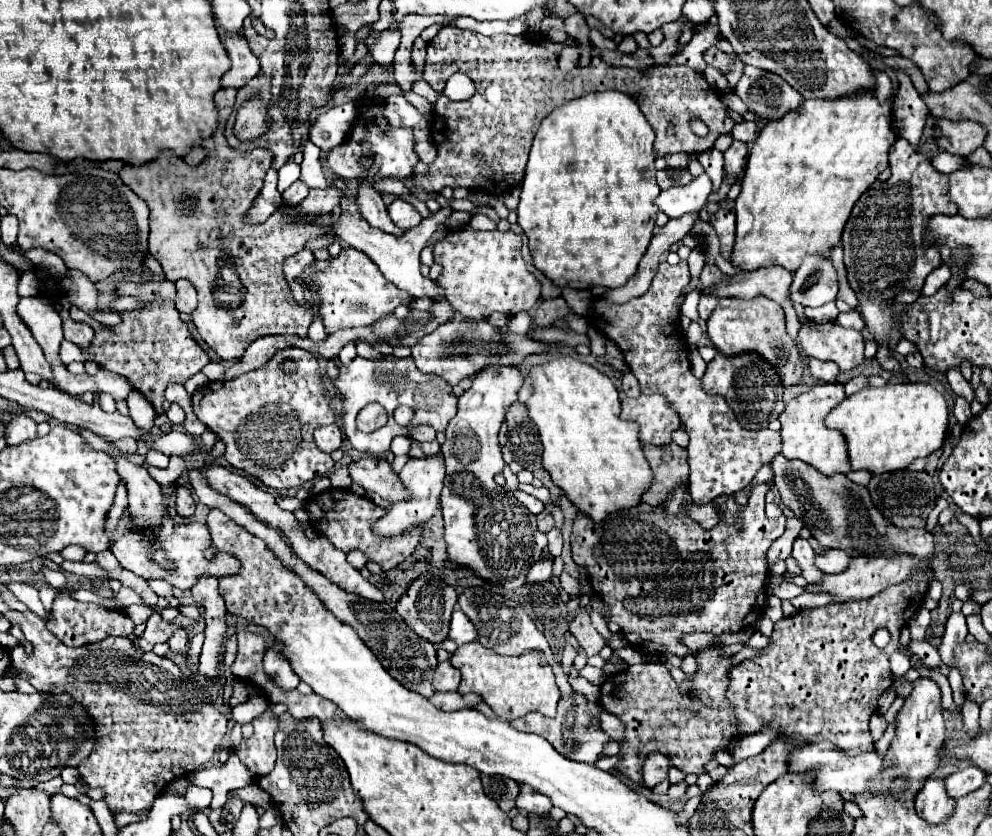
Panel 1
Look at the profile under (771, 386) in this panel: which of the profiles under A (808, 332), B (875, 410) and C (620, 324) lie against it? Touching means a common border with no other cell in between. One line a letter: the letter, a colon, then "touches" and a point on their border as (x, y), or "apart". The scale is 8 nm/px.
A: apart
B: apart
C: touches (730, 407)

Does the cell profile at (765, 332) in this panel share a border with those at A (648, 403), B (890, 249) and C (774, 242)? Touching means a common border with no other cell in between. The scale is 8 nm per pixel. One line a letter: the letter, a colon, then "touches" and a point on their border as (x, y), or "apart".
A: apart
B: apart
C: apart

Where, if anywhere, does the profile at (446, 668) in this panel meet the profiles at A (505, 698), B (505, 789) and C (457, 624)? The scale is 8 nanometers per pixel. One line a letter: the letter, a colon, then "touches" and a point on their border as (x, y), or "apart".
A: touches (459, 671)
B: apart
C: apart

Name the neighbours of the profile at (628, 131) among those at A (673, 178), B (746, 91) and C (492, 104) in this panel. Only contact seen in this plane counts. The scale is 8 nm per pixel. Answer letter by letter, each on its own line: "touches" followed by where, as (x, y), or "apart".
A: touches (656, 181)
B: apart
C: touches (584, 95)

